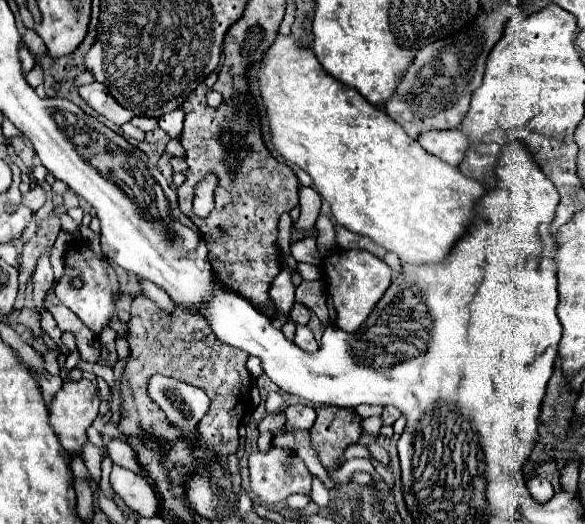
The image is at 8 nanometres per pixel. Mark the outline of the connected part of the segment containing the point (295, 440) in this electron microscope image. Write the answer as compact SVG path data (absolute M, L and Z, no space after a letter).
M296 430L296 432L284 432L280 436L274 436L272 446L284 446L296 452L304 460L310 474L318 476L326 488L330 489L337 485L326 474L326 468L320 464L318 452L314 452L314 446L310 444L310 430Z

